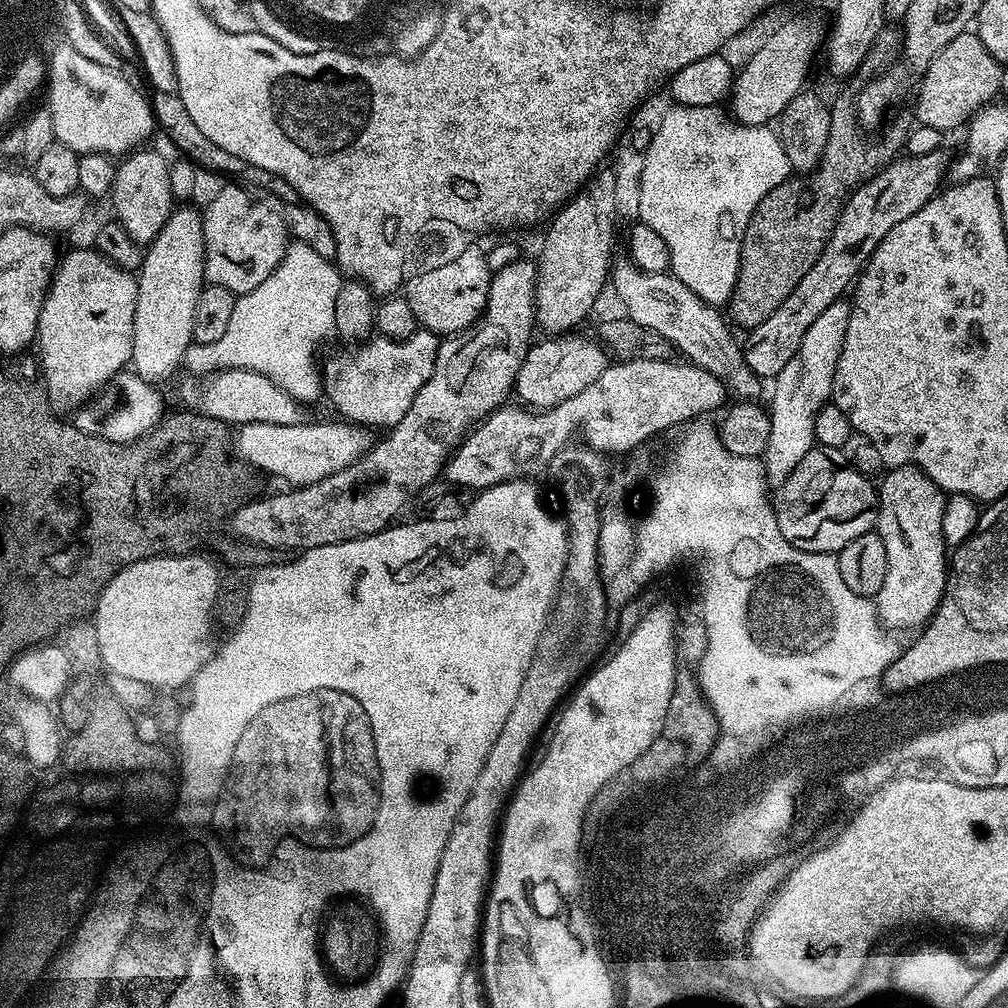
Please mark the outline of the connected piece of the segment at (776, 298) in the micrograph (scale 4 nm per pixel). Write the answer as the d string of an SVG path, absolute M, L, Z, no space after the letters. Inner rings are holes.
M851 91L844 92L836 101L831 101L830 107L832 109L830 138L826 138L826 150L820 159L819 168L807 178L796 178L796 181L793 179L791 183L785 182L779 184L774 190L770 190L770 194L754 210L750 222L746 226L746 234L742 238L742 250L740 251L740 273L736 279L735 288L730 292L732 301L728 304L728 310L726 309L731 323L736 328L738 326L744 328L743 330L754 329L762 322L766 322L766 318L770 318L770 314L774 314L774 310L781 306L786 296L794 290L794 286L797 286L802 274L806 274L806 270L810 270L810 266L814 266L814 262L818 262L818 258L834 230L836 219L840 216L840 210L844 207L850 193L871 180L880 169L897 159L908 143L910 120L908 124L907 118L904 116L898 117L893 124L885 123L882 131L876 134L881 134L881 136L867 140L863 136L865 133L862 131L862 125L856 118L856 102Z

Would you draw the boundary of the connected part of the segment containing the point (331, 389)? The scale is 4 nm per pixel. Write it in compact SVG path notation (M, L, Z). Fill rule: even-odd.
M417 327L414 334L404 340L392 340L388 336L379 334L349 347L348 353L340 352L322 364L322 389L330 399L336 403L336 408L341 412L341 417L349 421L359 421L361 425L388 424L395 426L398 421L410 410L410 402L414 402L414 394L422 390L426 378L434 370L434 362L438 354L441 337L431 332L428 328Z

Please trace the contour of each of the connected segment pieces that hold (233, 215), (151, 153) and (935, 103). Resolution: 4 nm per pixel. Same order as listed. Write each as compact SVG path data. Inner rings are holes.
M224 188L208 205L203 205L204 218L204 278L207 283L226 286L226 290L245 296L250 290L262 286L278 266L290 243L288 225L279 211L255 200L244 188Z
M141 146L127 153L117 163L114 186L110 193L110 201L116 207L115 223L121 224L126 234L130 234L130 238L134 238L134 242L141 246L151 244L174 207L168 173L169 161L164 160L162 153L148 147Z
M975 31L958 34L958 38L943 48L919 77L915 123L930 126L941 134L948 134L951 128L963 129L974 113L1001 95L1000 83L1004 75L1005 69L990 55L990 50L982 46Z

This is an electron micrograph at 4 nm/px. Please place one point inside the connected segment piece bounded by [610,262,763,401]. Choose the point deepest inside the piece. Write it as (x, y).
(659, 301)

